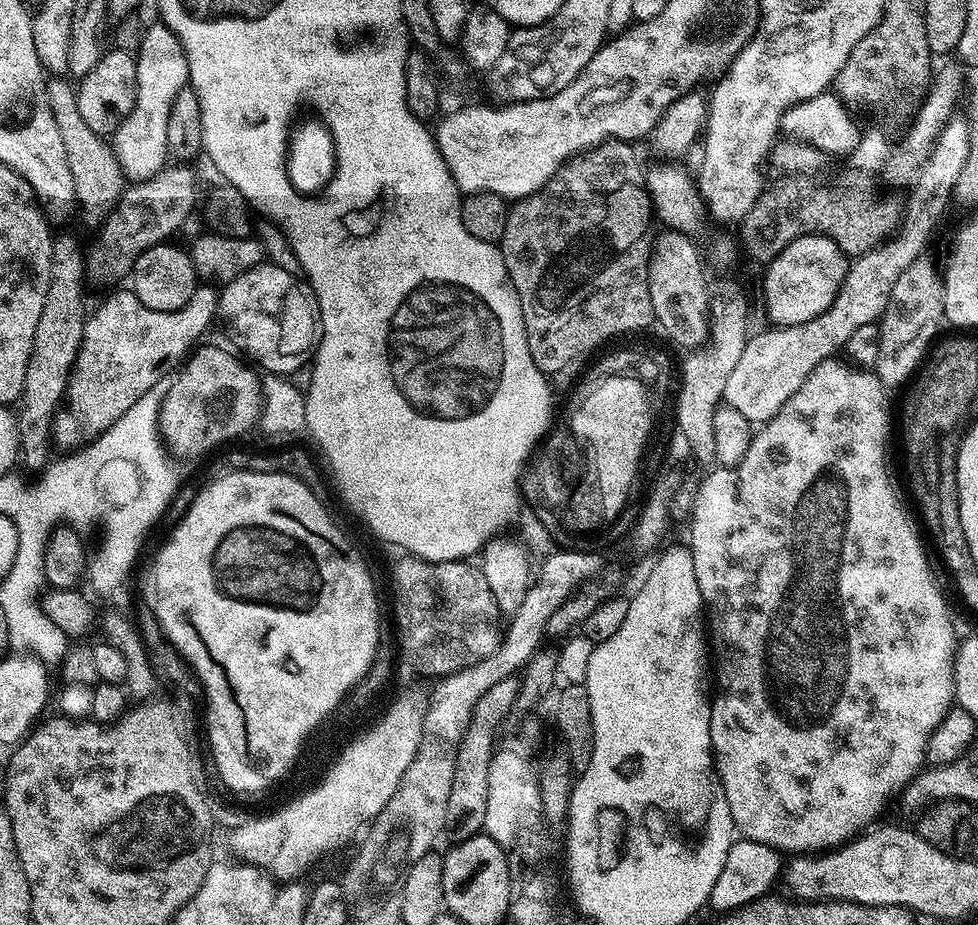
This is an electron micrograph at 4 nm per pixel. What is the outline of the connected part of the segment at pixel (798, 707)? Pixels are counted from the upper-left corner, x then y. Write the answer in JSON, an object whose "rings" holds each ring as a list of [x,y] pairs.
{"rings":[[[833,358],[833,359],[831,359],[831,360],[824,360],[824,361],[823,361],[823,362],[821,362],[821,364],[819,364],[819,365],[818,365],[818,366],[814,366],[814,370],[813,370],[813,371],[812,371],[812,373],[810,373],[810,374],[809,374],[809,375],[808,375],[808,377],[807,377],[807,378],[806,378],[806,382],[802,382],[802,386],[798,386],[798,390],[797,390],[797,391],[796,391],[796,392],[795,392],[795,394],[794,394],[794,395],[793,395],[793,396],[792,396],[792,397],[791,397],[791,398],[789,398],[789,400],[788,400],[788,401],[787,401],[787,402],[785,402],[785,404],[784,404],[784,405],[783,405],[783,406],[782,406],[782,410],[778,410],[778,414],[777,414],[777,415],[776,415],[776,417],[774,417],[774,419],[773,419],[773,420],[769,420],[769,421],[767,421],[767,423],[765,423],[765,424],[764,424],[764,425],[763,425],[763,427],[761,427],[761,428],[764,428],[764,429],[762,429],[762,430],[761,430],[761,432],[760,432],[760,429],[759,429],[759,431],[757,431],[757,432],[756,432],[756,433],[755,433],[755,435],[753,435],[753,437],[752,437],[752,441],[751,441],[751,442],[750,442],[750,450],[746,450],[746,458],[742,458],[742,462],[741,462],[741,463],[740,463],[740,464],[738,464],[738,465],[736,465],[736,467],[735,467],[735,468],[725,468],[725,467],[723,467],[723,466],[716,466],[716,467],[714,467],[714,468],[712,468],[712,470],[711,470],[711,471],[709,471],[709,472],[708,472],[708,473],[707,473],[707,475],[705,475],[705,476],[704,476],[704,477],[703,477],[703,479],[702,479],[702,480],[701,480],[701,481],[700,481],[700,487],[699,487],[699,488],[698,488],[698,490],[697,490],[697,498],[696,498],[696,501],[695,501],[695,502],[694,502],[694,503],[693,503],[693,508],[692,508],[692,511],[691,511],[691,515],[690,515],[690,523],[691,523],[691,522],[692,522],[692,544],[691,544],[691,543],[690,543],[690,551],[691,551],[691,553],[692,553],[692,557],[693,557],[693,558],[694,558],[694,574],[695,574],[695,576],[696,576],[696,577],[698,577],[698,590],[699,590],[699,591],[700,591],[700,597],[701,597],[701,598],[703,598],[703,600],[704,600],[704,607],[705,607],[705,609],[706,609],[706,616],[707,616],[707,619],[708,619],[708,620],[709,620],[709,621],[710,621],[710,652],[711,652],[711,655],[712,655],[712,656],[713,656],[713,657],[714,657],[714,684],[715,684],[715,687],[716,687],[716,684],[717,684],[717,686],[718,686],[718,687],[720,687],[720,693],[718,693],[718,694],[717,694],[717,696],[714,696],[714,699],[713,699],[713,700],[712,700],[712,701],[711,701],[711,705],[712,705],[712,713],[711,713],[711,714],[710,714],[710,738],[711,738],[711,739],[712,739],[712,758],[713,758],[713,760],[715,760],[715,762],[716,762],[716,772],[717,772],[717,773],[718,773],[718,774],[719,774],[719,775],[720,775],[720,781],[721,781],[721,782],[722,782],[722,786],[723,786],[723,787],[724,787],[724,789],[725,789],[725,790],[726,790],[726,802],[730,802],[730,814],[731,814],[731,815],[732,815],[732,816],[733,816],[733,822],[734,822],[734,824],[735,824],[735,831],[736,831],[736,832],[737,832],[737,833],[739,833],[739,835],[740,835],[740,836],[741,836],[741,837],[743,837],[743,839],[745,839],[745,840],[753,840],[753,841],[754,841],[754,842],[762,842],[762,843],[763,843],[763,844],[765,844],[765,845],[766,845],[766,846],[770,846],[770,847],[771,847],[771,848],[775,848],[775,849],[776,849],[776,851],[777,851],[777,852],[779,852],[779,853],[781,853],[781,854],[819,854],[819,853],[821,853],[821,852],[823,852],[823,851],[825,851],[825,850],[831,850],[831,849],[834,849],[834,848],[839,848],[839,847],[840,847],[840,845],[841,845],[841,844],[847,844],[847,843],[848,843],[848,841],[849,841],[849,840],[851,840],[851,839],[853,839],[853,837],[855,837],[855,836],[856,836],[856,835],[857,835],[857,833],[859,833],[859,832],[860,832],[860,831],[861,831],[861,830],[864,830],[864,829],[867,829],[867,828],[868,828],[868,827],[869,827],[869,825],[871,825],[871,824],[872,824],[872,823],[873,823],[873,821],[872,821],[872,822],[871,822],[871,820],[872,820],[872,819],[874,819],[874,818],[875,818],[875,816],[876,816],[876,814],[877,814],[877,813],[878,813],[878,812],[879,812],[879,810],[880,810],[880,808],[881,808],[881,807],[882,807],[882,806],[883,806],[883,804],[884,804],[884,799],[886,799],[886,798],[887,798],[887,796],[888,796],[888,795],[890,795],[890,794],[891,794],[891,792],[896,792],[896,791],[897,791],[897,792],[896,792],[896,793],[899,793],[899,792],[900,792],[900,791],[901,791],[901,789],[903,789],[903,788],[904,788],[904,787],[905,787],[905,786],[906,786],[906,785],[908,785],[908,784],[910,784],[910,783],[911,783],[911,782],[912,782],[912,781],[913,781],[913,780],[915,780],[915,779],[916,779],[916,777],[917,777],[917,775],[918,775],[918,773],[919,773],[919,772],[920,772],[920,771],[921,771],[921,768],[922,768],[922,765],[923,765],[923,764],[924,764],[924,763],[925,763],[925,759],[924,759],[924,755],[925,755],[925,754],[926,754],[926,742],[927,742],[927,741],[928,741],[928,739],[929,739],[929,738],[930,738],[930,734],[931,734],[931,733],[932,733],[932,732],[933,732],[933,730],[935,730],[935,728],[936,728],[936,727],[937,727],[937,726],[938,726],[938,722],[942,722],[942,718],[943,718],[943,717],[944,717],[944,715],[946,715],[946,713],[948,713],[948,709],[949,709],[949,708],[951,708],[951,707],[953,707],[953,704],[954,704],[954,693],[955,693],[955,690],[956,690],[956,687],[955,687],[955,686],[954,686],[954,670],[953,670],[953,669],[952,669],[952,665],[953,665],[953,663],[954,663],[954,653],[955,653],[955,651],[956,651],[956,649],[957,649],[957,647],[958,647],[958,635],[957,635],[957,636],[956,636],[956,632],[955,632],[955,630],[954,630],[954,629],[952,629],[952,620],[951,620],[951,618],[950,618],[950,617],[948,617],[948,604],[947,604],[947,602],[946,602],[946,601],[944,601],[944,596],[943,596],[943,594],[942,594],[942,593],[940,593],[940,584],[939,584],[939,582],[938,582],[938,581],[936,581],[936,576],[935,576],[935,574],[934,574],[934,573],[932,573],[932,568],[931,568],[931,566],[930,566],[930,565],[928,565],[928,556],[927,556],[927,554],[926,554],[926,553],[924,553],[924,544],[923,544],[923,542],[922,542],[922,541],[920,541],[920,532],[919,532],[919,530],[918,530],[918,529],[916,529],[916,524],[917,524],[917,521],[916,521],[916,520],[915,520],[915,519],[914,519],[914,516],[913,516],[913,520],[914,520],[914,521],[912,521],[912,516],[911,516],[911,514],[910,514],[910,513],[908,513],[908,512],[907,512],[907,510],[906,510],[906,509],[904,509],[904,508],[903,508],[903,506],[902,506],[902,505],[900,505],[900,496],[899,496],[899,494],[898,494],[898,493],[896,493],[896,488],[895,488],[895,486],[894,486],[894,485],[892,485],[892,476],[891,476],[891,474],[890,474],[890,473],[888,473],[888,460],[887,460],[887,458],[886,458],[886,457],[884,457],[884,447],[886,447],[886,446],[887,446],[887,444],[888,444],[888,400],[887,400],[887,398],[886,398],[886,397],[884,397],[884,392],[885,392],[885,393],[886,393],[886,388],[885,388],[885,385],[883,385],[883,384],[881,384],[881,383],[880,383],[880,379],[878,379],[878,377],[877,377],[877,376],[876,376],[876,374],[875,374],[875,371],[872,371],[872,370],[857,370],[857,369],[856,369],[856,368],[855,368],[855,367],[852,367],[852,366],[851,366],[851,365],[848,365],[848,364],[847,364],[847,363],[844,363],[844,364],[845,364],[845,365],[844,365],[844,364],[842,364],[842,363],[841,363],[841,362],[840,362],[840,361],[839,361],[839,360],[841,360],[841,359],[838,359],[838,358]]]}

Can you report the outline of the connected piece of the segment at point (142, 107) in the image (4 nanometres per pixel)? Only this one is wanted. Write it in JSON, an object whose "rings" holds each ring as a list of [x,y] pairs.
{"rings":[[[164,22],[149,23],[144,30],[142,46],[136,58],[136,108],[116,128],[110,143],[127,179],[132,182],[154,178],[169,163],[166,122],[174,97],[189,83],[188,55],[180,37]]]}

